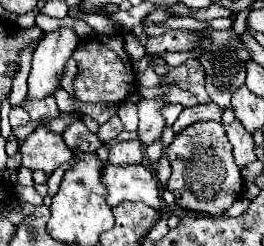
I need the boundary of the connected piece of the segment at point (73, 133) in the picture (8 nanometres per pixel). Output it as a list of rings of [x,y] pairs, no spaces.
[[[82,120],[72,122],[64,132],[62,132],[64,142],[72,148],[72,150],[82,150],[82,152],[94,152],[100,146],[100,140],[96,134],[92,134]]]

